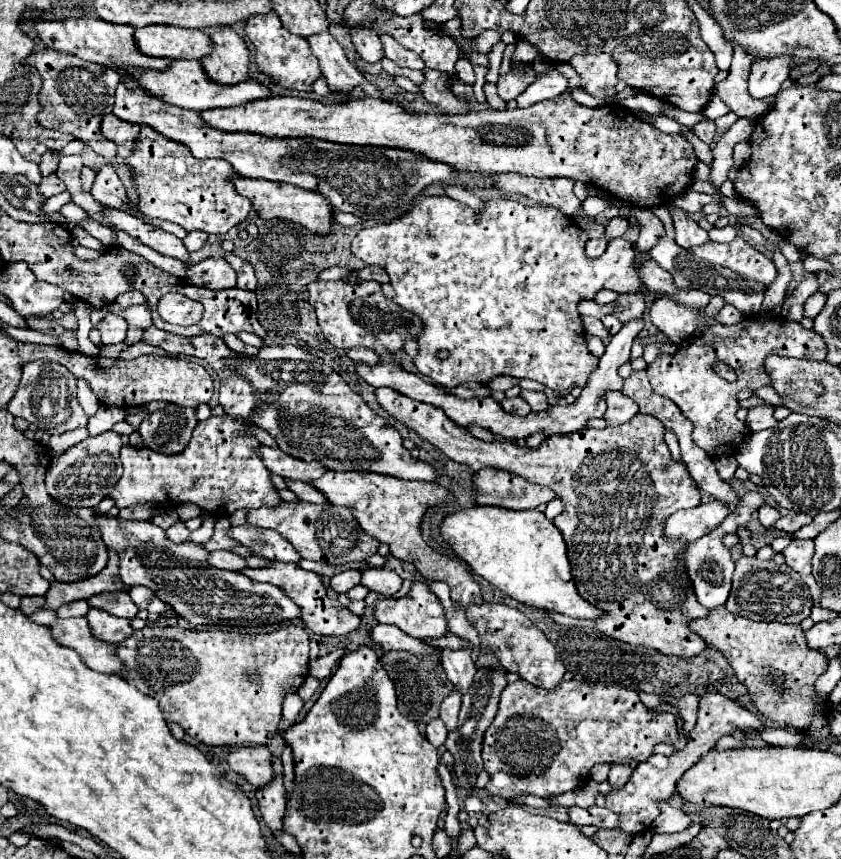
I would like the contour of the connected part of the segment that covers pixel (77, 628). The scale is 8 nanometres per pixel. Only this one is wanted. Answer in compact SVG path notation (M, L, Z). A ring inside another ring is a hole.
M85 616L67 618L67 620L57 618L51 624L51 630L53 630L53 636L63 646L77 650L89 668L105 674L123 674L123 662L119 662L119 656L115 654L117 646L99 642L99 638L91 634L91 628Z

